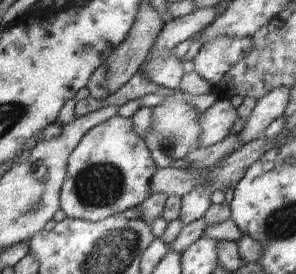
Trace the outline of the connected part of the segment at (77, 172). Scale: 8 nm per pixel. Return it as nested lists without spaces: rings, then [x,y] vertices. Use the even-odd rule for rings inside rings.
[[[115,114],[111,118],[92,126],[75,146],[75,154],[71,154],[71,174],[67,174],[67,182],[63,182],[63,214],[67,218],[83,219],[95,222],[113,215],[119,216],[129,208],[139,206],[150,193],[151,176],[156,166],[151,160],[150,152],[143,139],[135,136],[131,130],[131,120]]]

